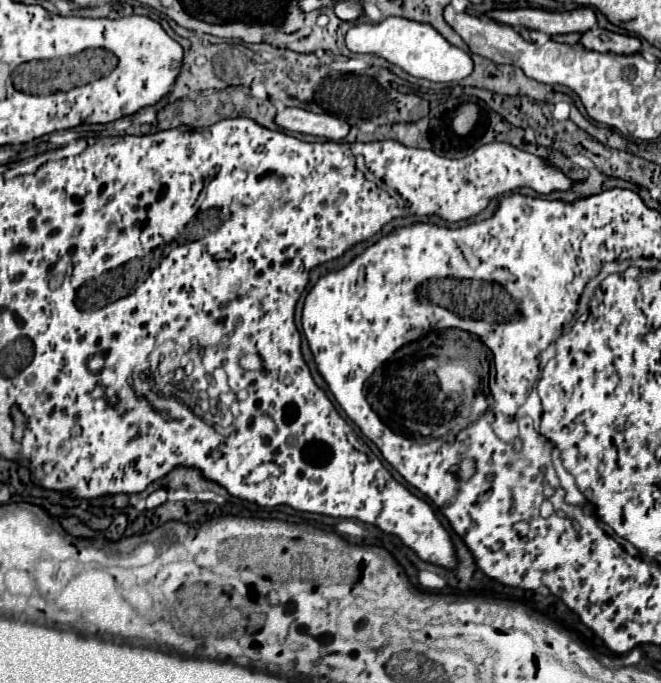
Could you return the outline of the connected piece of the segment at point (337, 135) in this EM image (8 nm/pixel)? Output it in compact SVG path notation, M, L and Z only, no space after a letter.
M295 107L281 109L275 117L275 123L287 131L309 133L309 135L325 137L329 141L343 141L349 133L349 125L343 119L337 119L327 113L311 113Z

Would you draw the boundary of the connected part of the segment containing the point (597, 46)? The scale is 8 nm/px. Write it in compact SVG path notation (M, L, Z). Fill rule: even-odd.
M593 27L587 33L583 33L579 43L591 51L625 53L625 55L637 53L641 47L641 41L635 35L621 35L621 33L601 29L601 27Z

